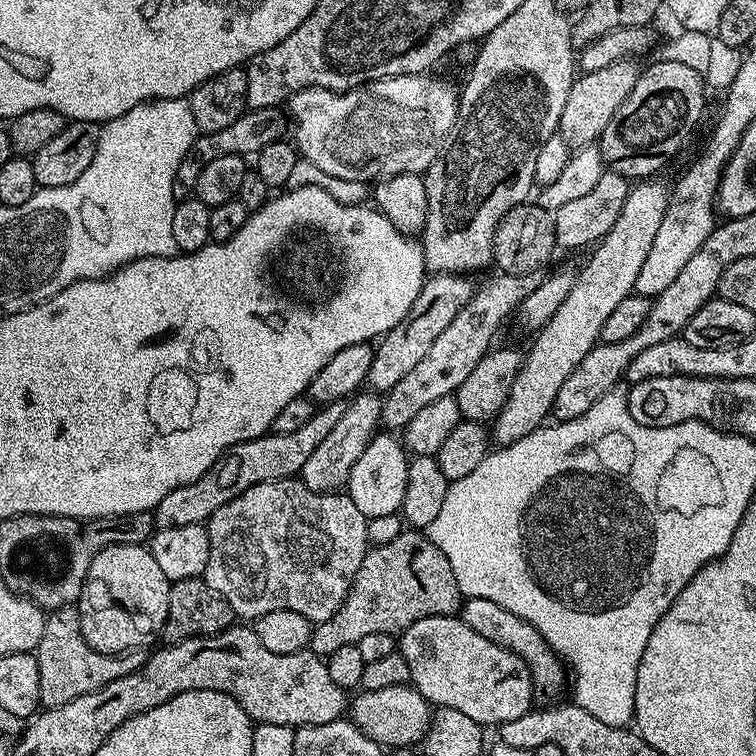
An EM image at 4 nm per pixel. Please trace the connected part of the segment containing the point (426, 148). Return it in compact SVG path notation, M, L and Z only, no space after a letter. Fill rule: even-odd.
M430 74L418 76L385 76L382 80L369 80L366 84L360 84L357 88L352 88L348 92L331 92L325 88L303 88L301 92L296 92L289 96L286 101L286 112L290 117L290 136L296 145L296 151L301 157L310 162L318 170L322 170L325 177L336 182L379 182L394 175L402 174L423 174L428 171L428 167L434 162L434 158L440 152L440 147L444 144L444 139L448 136L449 130L454 126L456 113L460 111L460 101L457 89L452 89L450 85L442 80L434 80Z

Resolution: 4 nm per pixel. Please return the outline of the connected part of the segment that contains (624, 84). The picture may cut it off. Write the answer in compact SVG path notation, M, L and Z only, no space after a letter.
M635 59L613 62L602 70L594 70L577 75L570 86L570 95L566 98L566 106L562 106L562 118L558 134L568 144L569 149L585 148L587 144L596 144L602 130L606 130L606 122L614 118L614 110L626 102L626 94L638 82L642 68Z

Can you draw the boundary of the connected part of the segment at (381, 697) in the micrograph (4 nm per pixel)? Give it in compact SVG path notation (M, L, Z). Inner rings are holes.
M411 685L389 689L361 691L351 699L349 717L354 725L368 738L386 748L401 748L419 745L431 724L432 706Z

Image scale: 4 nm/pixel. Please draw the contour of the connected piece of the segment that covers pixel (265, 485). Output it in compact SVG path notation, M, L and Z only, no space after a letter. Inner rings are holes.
M299 478L287 480L271 480L270 482L258 482L258 486L250 486L238 498L226 502L226 506L218 506L214 514L206 521L208 537L210 538L210 562L206 566L202 579L210 586L210 590L217 592L232 607L237 617L245 616L245 621L255 622L262 614L270 614L274 610L294 610L294 614L302 614L313 622L319 622L330 618L342 606L342 602L348 596L352 588L354 578L358 574L358 566L362 566L362 558L368 553L370 541L368 538L367 516L354 506L354 502L347 494L335 494L333 492L315 492L304 485Z

